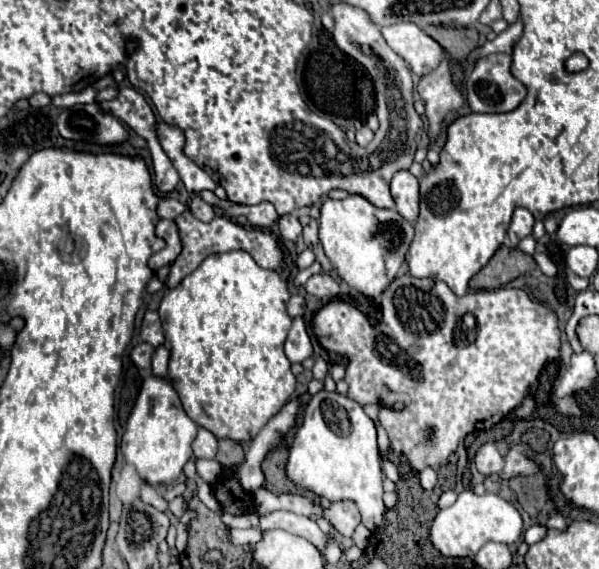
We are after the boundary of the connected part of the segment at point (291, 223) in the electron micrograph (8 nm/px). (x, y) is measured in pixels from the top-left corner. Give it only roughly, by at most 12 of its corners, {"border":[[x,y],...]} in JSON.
{"border":[[295,215],[279,217],[283,239],[295,241],[301,235],[301,223]]}

